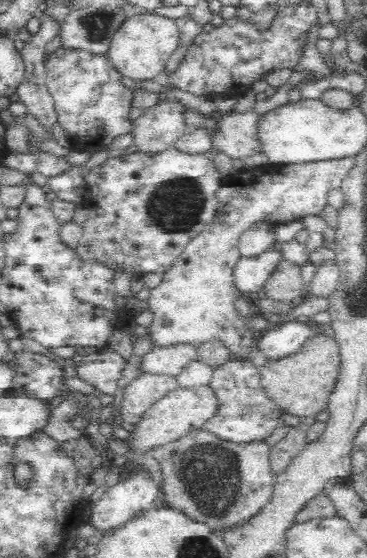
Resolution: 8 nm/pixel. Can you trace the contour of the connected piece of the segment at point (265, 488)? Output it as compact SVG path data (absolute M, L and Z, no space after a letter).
M106 420L99 430L106 440L117 440L133 453L149 454L161 465L165 505L208 524L213 530L244 523L272 497L276 474L270 461L272 449L265 438L250 442L226 441L203 428L155 447L133 447L133 442L117 438L114 428L111 420Z

